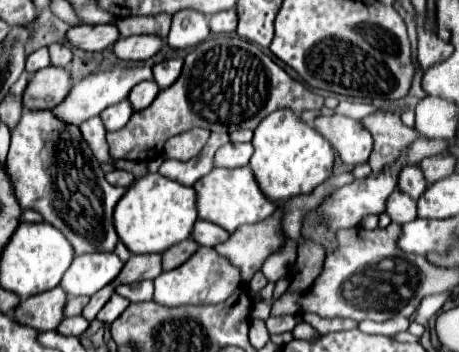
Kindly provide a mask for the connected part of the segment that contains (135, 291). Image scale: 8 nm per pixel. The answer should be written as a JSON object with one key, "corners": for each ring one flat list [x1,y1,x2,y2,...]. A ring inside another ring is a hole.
{"corners":[[143,280,135,284,121,284,115,290,119,296,127,298,129,302,151,302,153,300,153,282]]}

